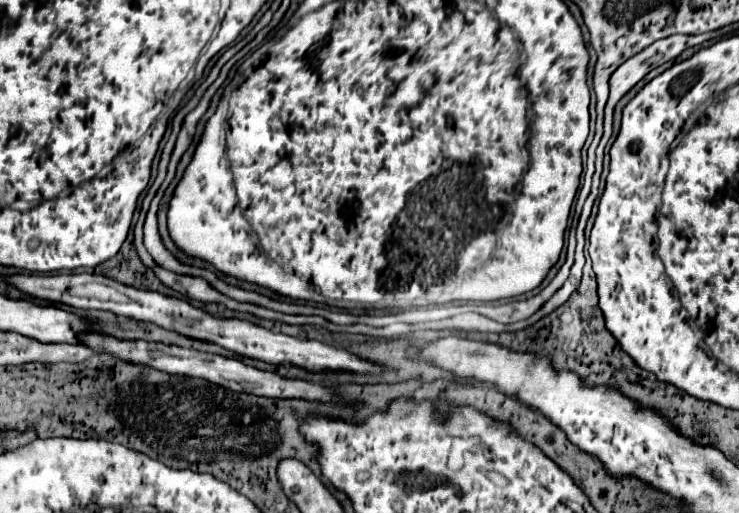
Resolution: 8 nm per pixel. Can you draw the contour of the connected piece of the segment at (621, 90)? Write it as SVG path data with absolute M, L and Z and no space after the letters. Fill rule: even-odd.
M700 33L700 35L672 35L666 39L660 39L646 47L644 51L630 57L624 65L620 65L612 79L610 79L610 99L606 103L606 115L604 115L604 131L612 131L612 111L614 105L652 69L660 67L666 61L676 59L684 49L694 47L698 43L704 43L708 39L714 39L716 33Z

